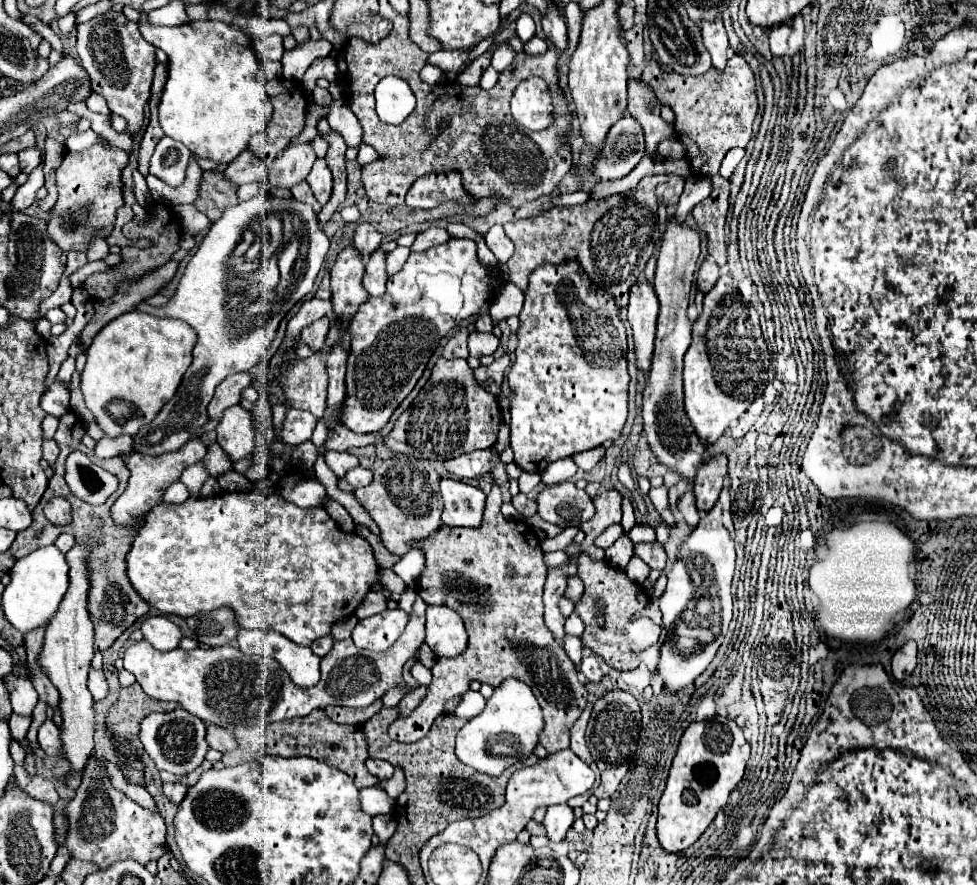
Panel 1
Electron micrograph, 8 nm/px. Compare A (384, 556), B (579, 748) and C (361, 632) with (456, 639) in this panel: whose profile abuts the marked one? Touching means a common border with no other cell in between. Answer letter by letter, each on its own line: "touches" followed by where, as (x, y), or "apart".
A: apart
B: apart
C: apart

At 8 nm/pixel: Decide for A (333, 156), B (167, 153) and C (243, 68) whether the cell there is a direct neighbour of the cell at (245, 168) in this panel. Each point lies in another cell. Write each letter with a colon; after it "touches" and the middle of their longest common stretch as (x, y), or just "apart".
A: apart
B: apart
C: touches (237, 156)

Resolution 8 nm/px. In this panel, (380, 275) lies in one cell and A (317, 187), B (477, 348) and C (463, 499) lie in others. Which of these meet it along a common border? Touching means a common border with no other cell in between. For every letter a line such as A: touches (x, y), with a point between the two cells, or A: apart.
A: apart
B: apart
C: apart

